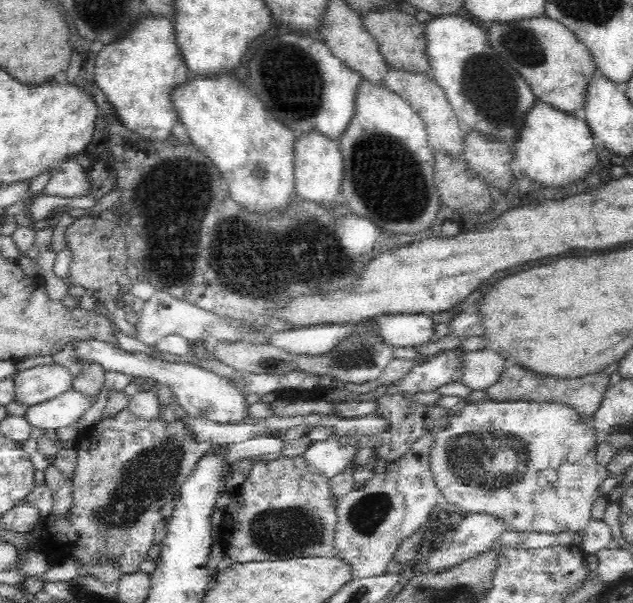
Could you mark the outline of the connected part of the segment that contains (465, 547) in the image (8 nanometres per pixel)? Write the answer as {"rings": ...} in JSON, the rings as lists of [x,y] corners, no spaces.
{"rings":[[[467,514],[465,518],[459,518],[455,522],[454,528],[441,540],[441,545],[432,550],[430,557],[428,557],[426,570],[424,570],[426,574],[448,572],[448,570],[456,568],[462,562],[486,552],[506,530],[503,520],[488,514]]]}

